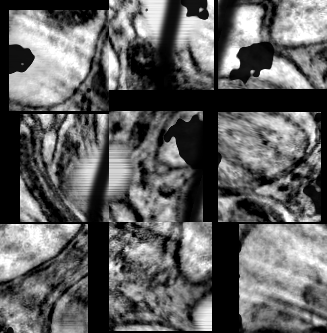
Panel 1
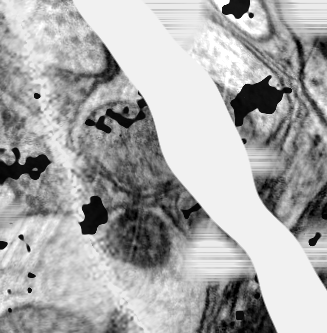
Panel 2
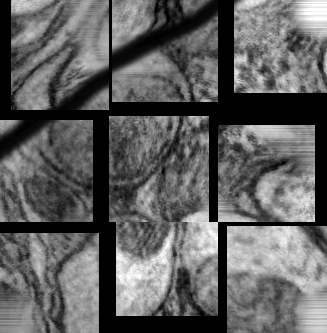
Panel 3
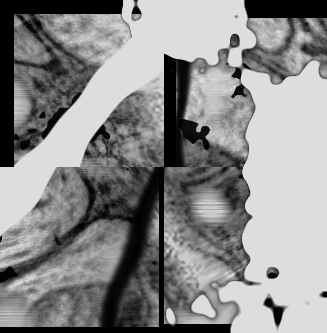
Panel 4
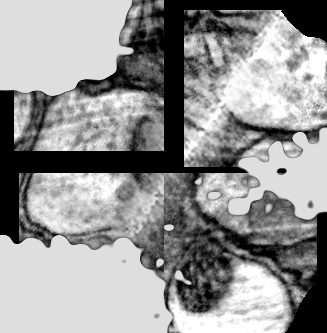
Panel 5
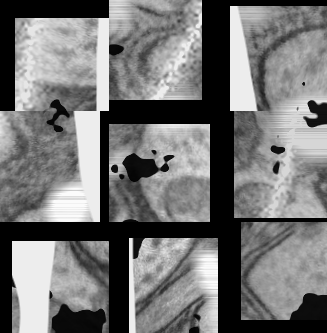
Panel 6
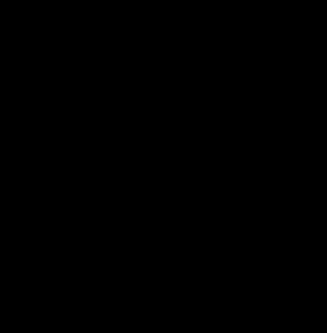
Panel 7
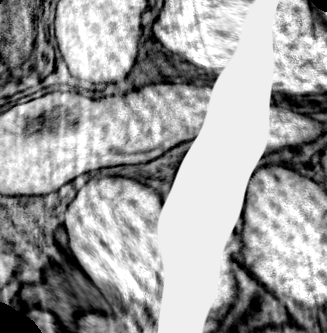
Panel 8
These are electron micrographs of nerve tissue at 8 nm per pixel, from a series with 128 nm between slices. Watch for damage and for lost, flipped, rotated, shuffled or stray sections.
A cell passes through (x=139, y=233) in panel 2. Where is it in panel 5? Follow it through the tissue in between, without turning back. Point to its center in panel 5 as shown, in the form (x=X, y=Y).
(x=216, y=309)

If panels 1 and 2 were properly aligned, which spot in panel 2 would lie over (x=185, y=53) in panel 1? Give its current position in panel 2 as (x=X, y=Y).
(x=198, y=312)

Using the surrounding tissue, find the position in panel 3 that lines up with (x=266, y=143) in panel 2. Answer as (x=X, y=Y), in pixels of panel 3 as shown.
(x=35, y=152)

